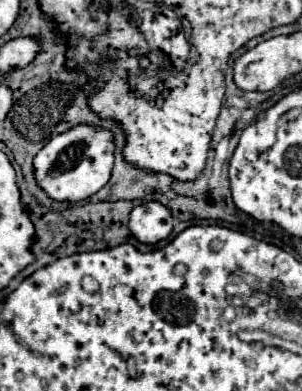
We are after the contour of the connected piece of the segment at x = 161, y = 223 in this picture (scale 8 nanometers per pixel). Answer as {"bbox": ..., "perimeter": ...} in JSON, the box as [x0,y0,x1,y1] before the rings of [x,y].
{"bbox":[129,202,173,244],"perimeter":[[[145,202],[131,210],[129,230],[143,244],[155,244],[173,232],[173,214],[161,202]]]}

